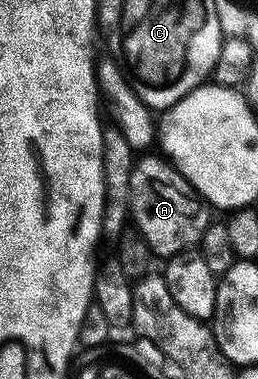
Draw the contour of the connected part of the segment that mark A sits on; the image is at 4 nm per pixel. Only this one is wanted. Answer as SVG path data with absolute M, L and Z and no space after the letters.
M141 156L134 161L133 171L131 172L131 184L129 185L129 212L131 222L135 227L136 233L149 245L150 251L154 255L157 254L161 260L168 260L174 254L182 254L184 250L192 250L200 243L204 232L211 223L210 207L206 205L200 194L194 190L183 177L183 175L173 167L173 163L164 157L145 158L149 156Z

